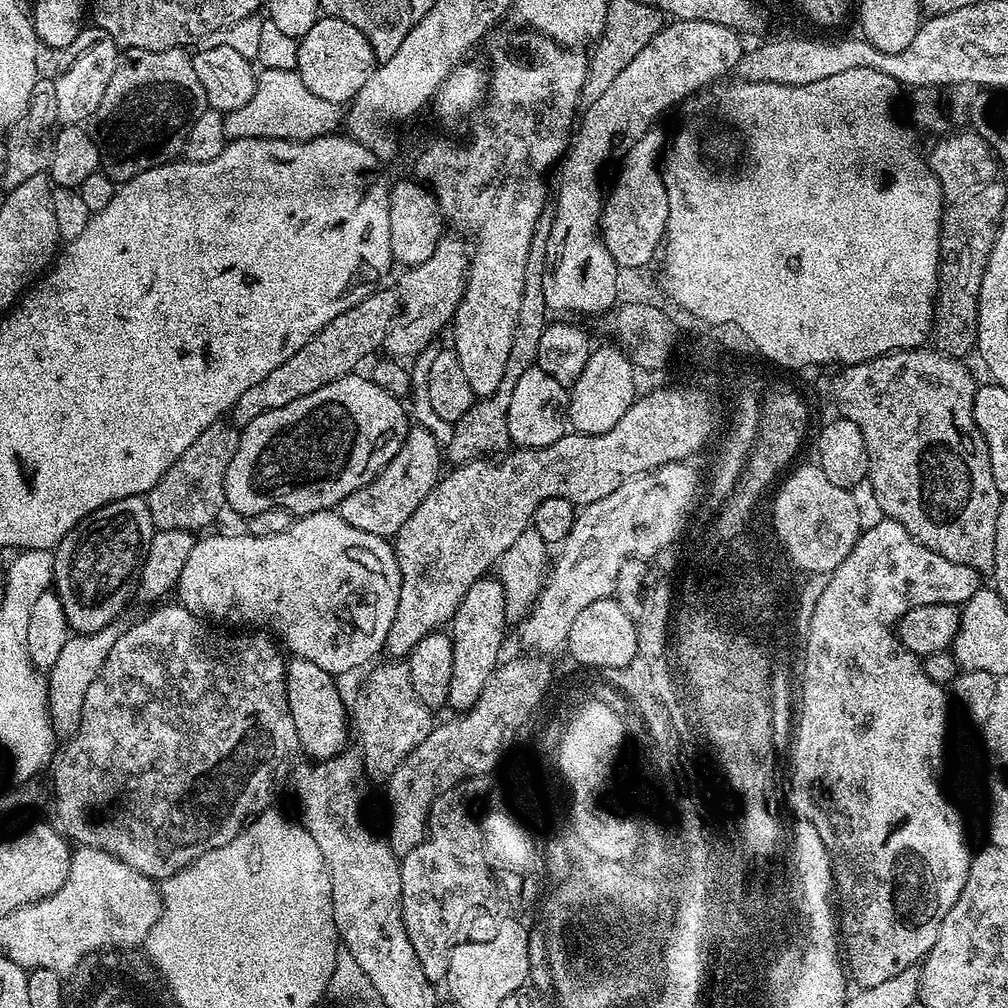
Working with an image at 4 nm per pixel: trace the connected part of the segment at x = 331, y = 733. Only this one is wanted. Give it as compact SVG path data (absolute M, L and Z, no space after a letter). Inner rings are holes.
M292 658L286 664L286 694L290 714L294 718L294 726L298 730L298 738L303 755L313 761L329 760L349 747L350 712L346 700L340 697L340 688L336 685L337 677L331 672L322 670L322 666L314 666L314 662L306 662Z

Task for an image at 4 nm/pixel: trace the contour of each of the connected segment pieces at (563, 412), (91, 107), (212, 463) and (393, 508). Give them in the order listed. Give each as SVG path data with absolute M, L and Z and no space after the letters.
M533 366L522 374L515 383L514 394L510 396L509 412L506 423L509 426L509 438L516 448L545 448L569 431L568 418L569 389L563 388L546 370Z
M86 26L70 46L61 49L59 56L64 74L55 77L58 122L64 126L83 125L95 117L98 106L101 105L106 86L119 64L119 45L101 28Z
M217 422L206 426L190 446L186 446L186 454L158 478L158 482L146 494L150 518L153 529L156 530L186 530L187 532L199 533L199 528L208 528L216 520L220 508L225 507L224 503L224 475L230 466L230 458L234 458L234 450L238 450L241 429L231 422Z
M409 427L408 437L402 442L398 454L381 470L365 488L354 490L354 494L347 496L338 506L340 517L350 526L358 530L366 530L366 534L395 537L396 531L422 506L422 498L430 494L436 481L442 475L440 468L442 459L442 444L436 441L436 436L428 428Z

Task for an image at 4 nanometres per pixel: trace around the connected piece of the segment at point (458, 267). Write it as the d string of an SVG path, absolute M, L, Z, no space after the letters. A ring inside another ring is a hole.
M451 235L441 237L434 254L418 266L405 269L399 282L396 282L400 314L391 323L383 342L383 347L388 348L387 353L393 357L405 358L422 351L443 326L445 329L456 312L457 304L464 295L470 258L465 241Z

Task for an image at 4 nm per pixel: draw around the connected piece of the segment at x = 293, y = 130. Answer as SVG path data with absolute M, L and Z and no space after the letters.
M261 69L257 75L255 92L250 100L227 113L223 132L227 139L241 140L246 137L274 137L276 140L312 140L321 135L331 135L344 120L343 107L311 94L295 69Z

